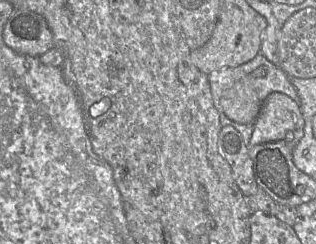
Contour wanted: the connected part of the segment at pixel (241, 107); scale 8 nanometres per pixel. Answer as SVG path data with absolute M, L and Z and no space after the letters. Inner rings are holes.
M252 74L244 76L221 96L221 107L226 116L240 124L254 123L262 107L252 79Z

